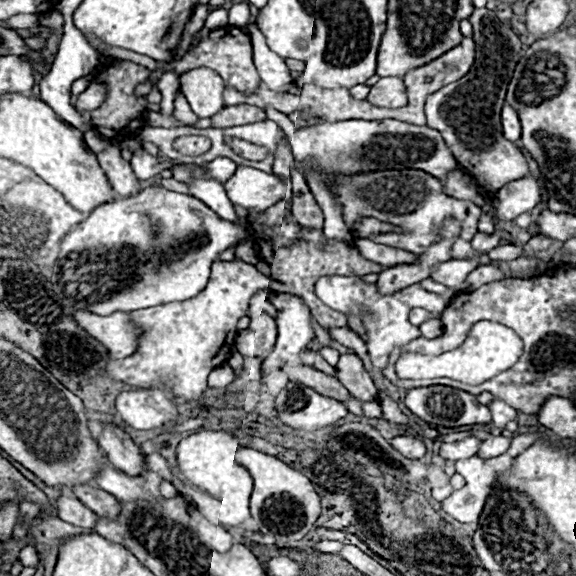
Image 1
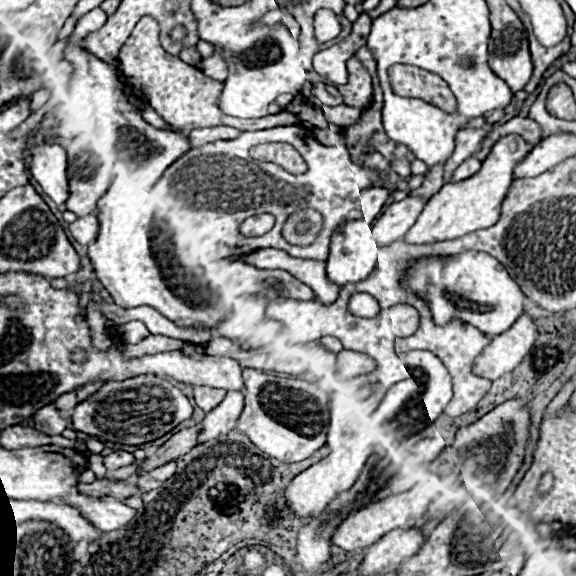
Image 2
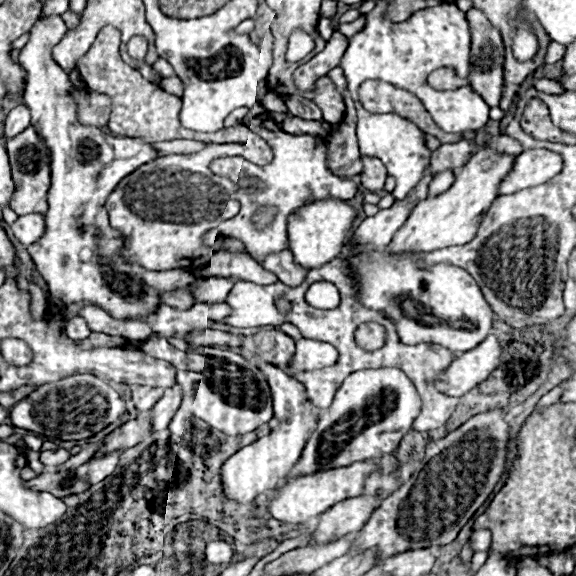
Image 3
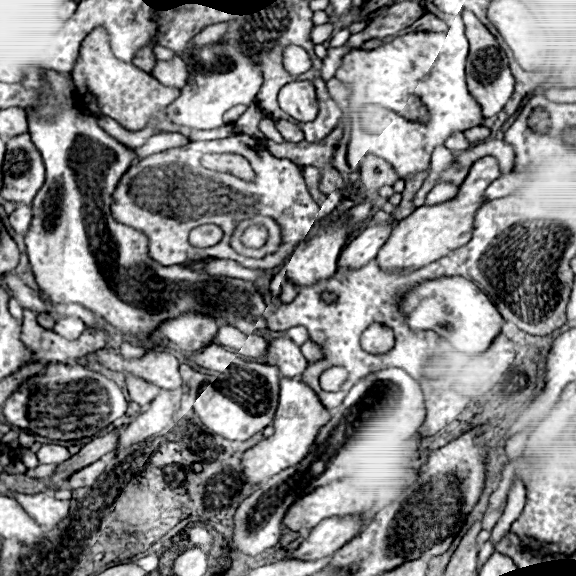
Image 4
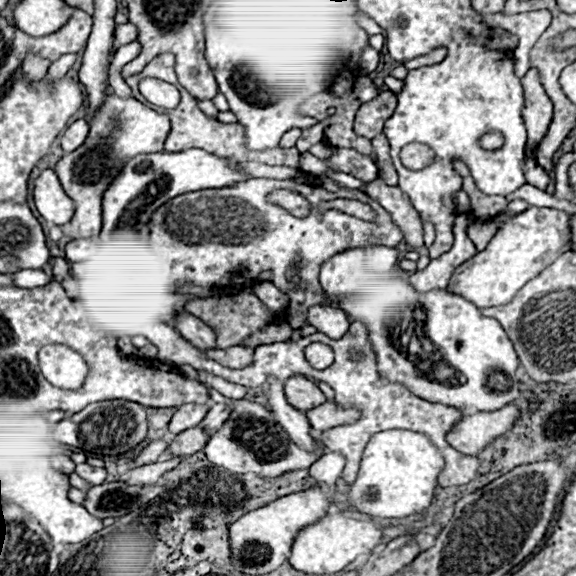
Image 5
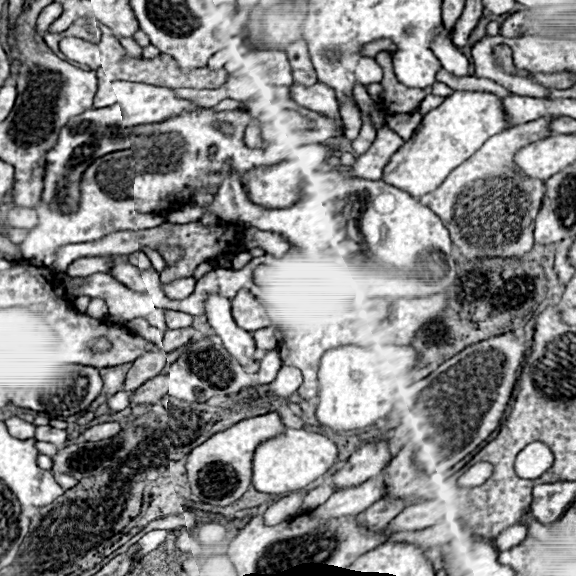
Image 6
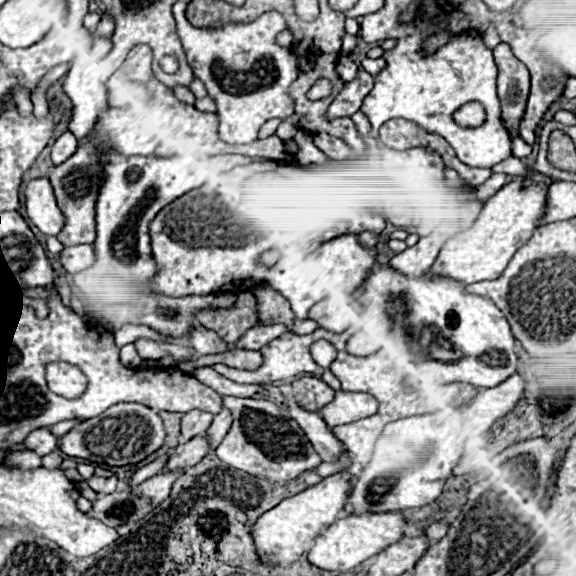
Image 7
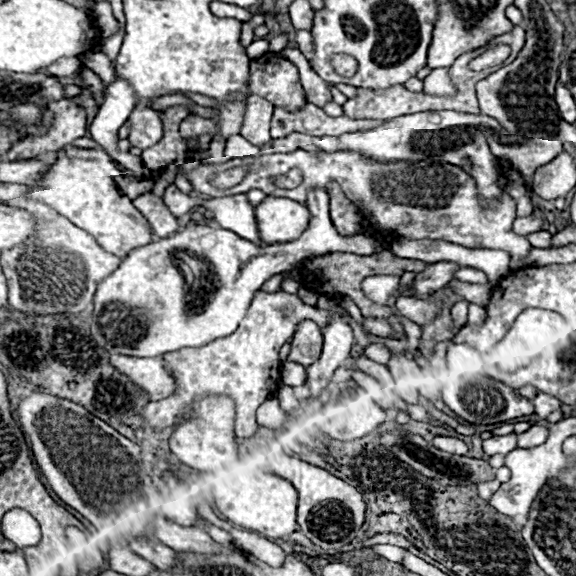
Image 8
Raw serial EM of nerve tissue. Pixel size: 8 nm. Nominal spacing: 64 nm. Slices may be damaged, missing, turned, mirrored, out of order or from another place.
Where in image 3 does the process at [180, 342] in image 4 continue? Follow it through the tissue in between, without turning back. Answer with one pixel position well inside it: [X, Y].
[170, 323]

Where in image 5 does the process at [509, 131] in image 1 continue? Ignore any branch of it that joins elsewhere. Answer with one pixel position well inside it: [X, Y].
[78, 132]

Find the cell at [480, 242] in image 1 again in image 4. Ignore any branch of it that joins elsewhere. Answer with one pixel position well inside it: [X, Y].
[21, 220]

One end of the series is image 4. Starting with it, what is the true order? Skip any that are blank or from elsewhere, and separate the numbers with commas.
4, 2, 3, 7, 5, 6, 8, 1

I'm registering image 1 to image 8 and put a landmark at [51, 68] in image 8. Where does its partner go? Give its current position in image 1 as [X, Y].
[6, 20]

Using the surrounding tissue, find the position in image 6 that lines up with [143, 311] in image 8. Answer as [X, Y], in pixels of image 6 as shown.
[401, 251]

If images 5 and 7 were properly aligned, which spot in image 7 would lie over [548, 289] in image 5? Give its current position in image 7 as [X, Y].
[538, 259]

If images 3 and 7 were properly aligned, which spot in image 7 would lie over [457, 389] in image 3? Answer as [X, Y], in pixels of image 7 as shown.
[486, 426]

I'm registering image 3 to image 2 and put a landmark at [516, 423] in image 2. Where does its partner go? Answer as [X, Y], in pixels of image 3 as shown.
[485, 441]

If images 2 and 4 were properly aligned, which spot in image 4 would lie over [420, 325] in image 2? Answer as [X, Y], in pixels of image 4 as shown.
[394, 344]

